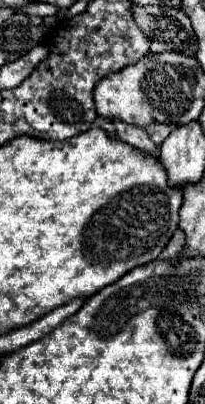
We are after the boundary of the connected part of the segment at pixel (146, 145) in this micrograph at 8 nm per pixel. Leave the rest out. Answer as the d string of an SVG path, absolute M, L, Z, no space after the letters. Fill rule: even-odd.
M114 121L116 125L116 135L120 141L128 143L130 147L138 149L138 151L144 151L146 155L152 155L152 157L158 157L160 155L160 149L158 145L154 145L148 137L148 133L136 125L128 125L124 121Z

